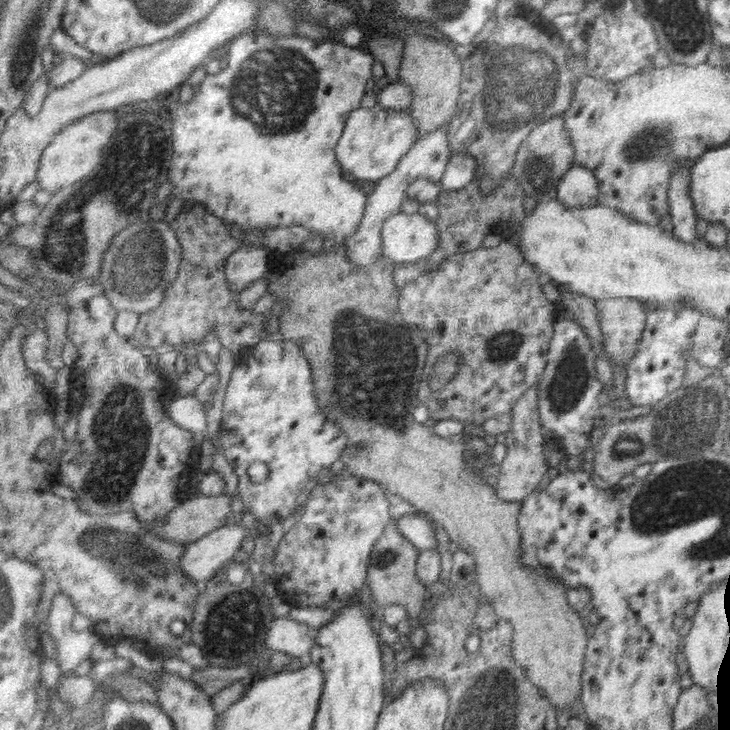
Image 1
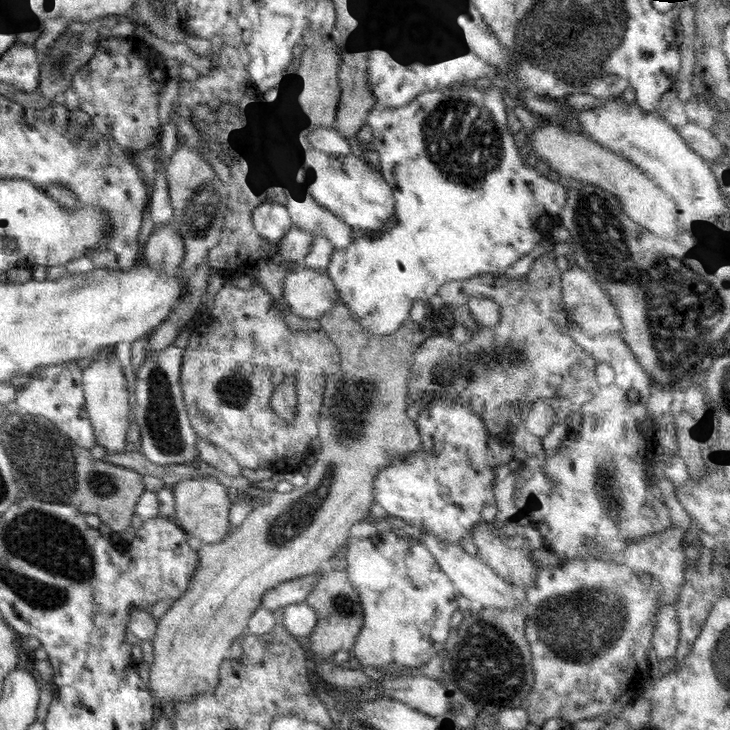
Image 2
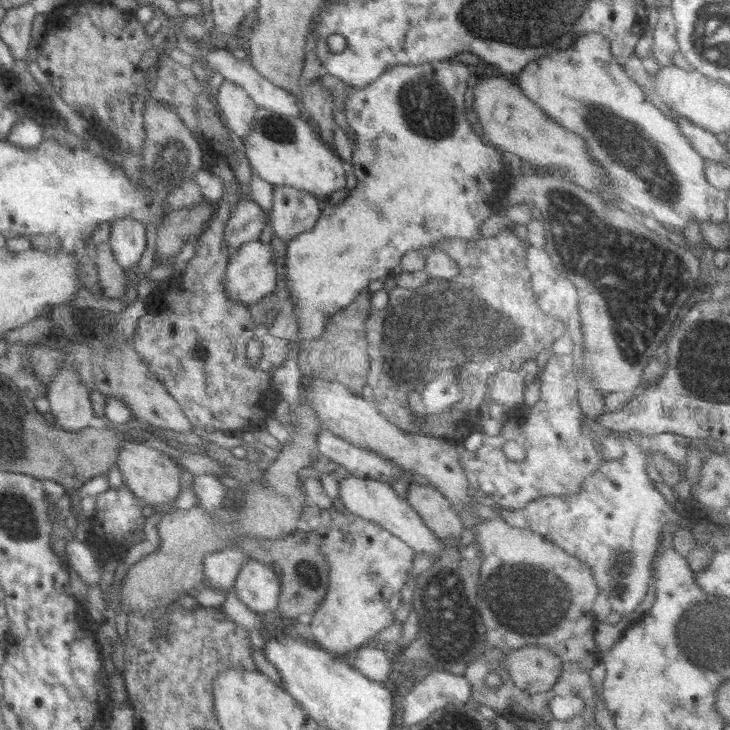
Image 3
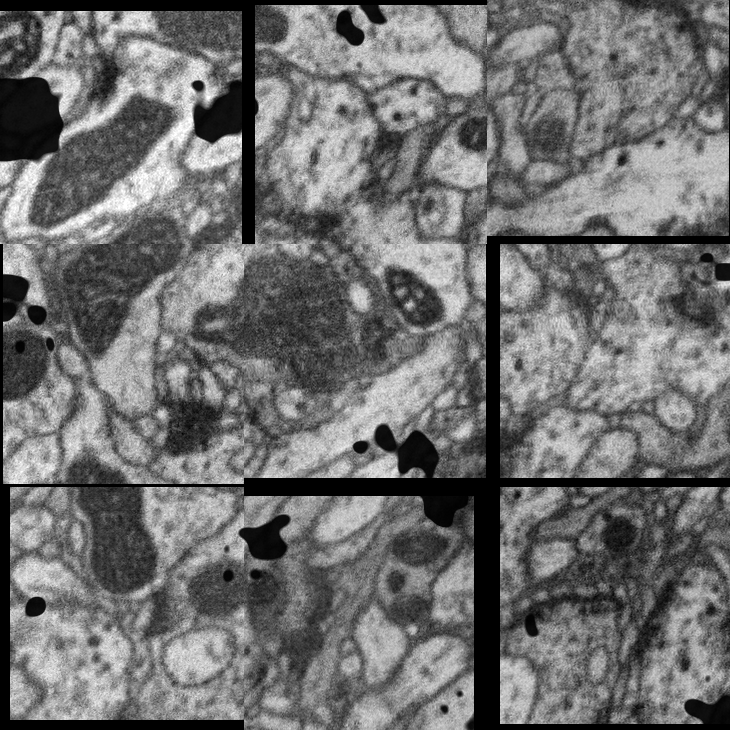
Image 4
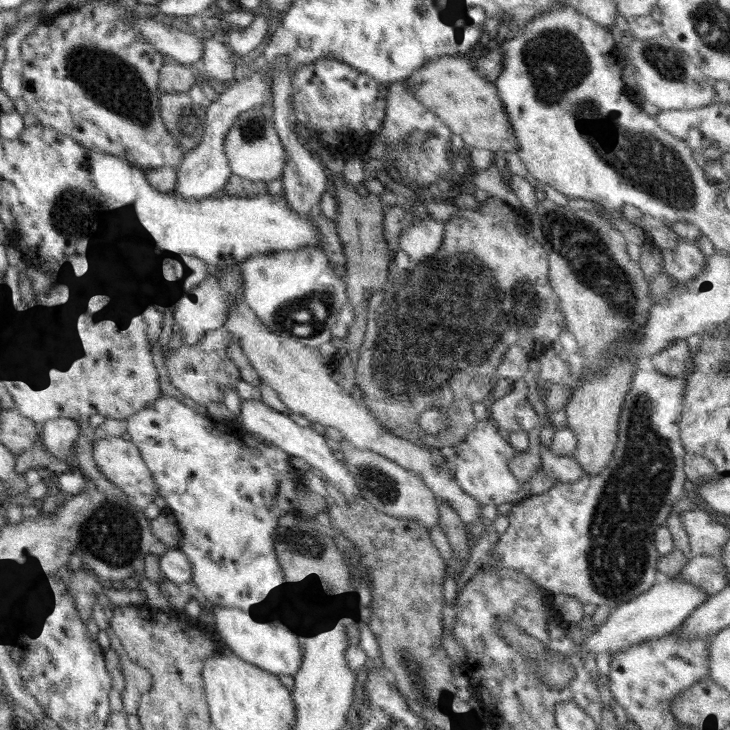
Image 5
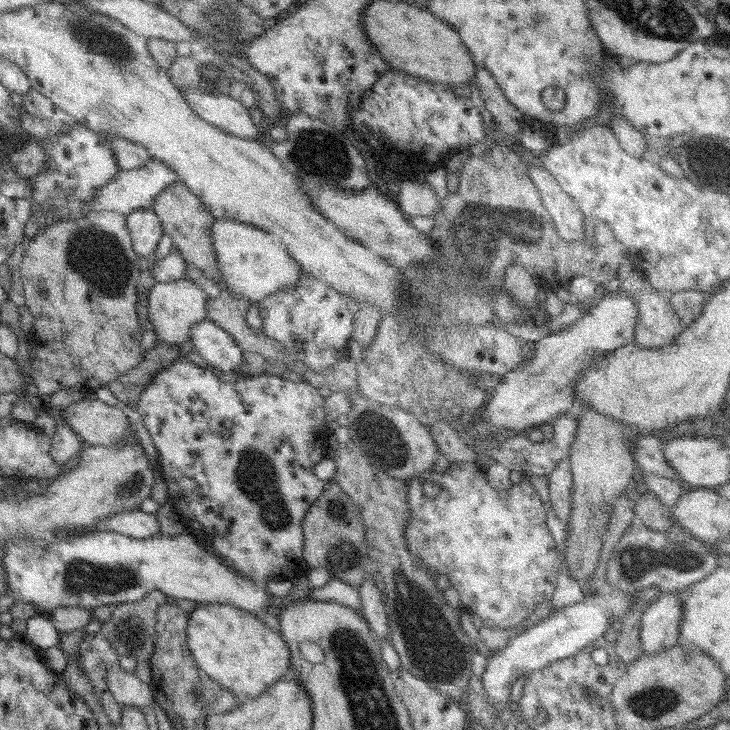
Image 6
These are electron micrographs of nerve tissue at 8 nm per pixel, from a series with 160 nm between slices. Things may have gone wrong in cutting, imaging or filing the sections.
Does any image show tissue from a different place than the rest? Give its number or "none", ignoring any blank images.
none

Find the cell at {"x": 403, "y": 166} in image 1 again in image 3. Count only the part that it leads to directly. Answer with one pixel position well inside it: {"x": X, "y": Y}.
{"x": 239, "y": 109}

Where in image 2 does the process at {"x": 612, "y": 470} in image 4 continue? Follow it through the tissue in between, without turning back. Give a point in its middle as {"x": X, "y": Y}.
{"x": 201, "y": 507}

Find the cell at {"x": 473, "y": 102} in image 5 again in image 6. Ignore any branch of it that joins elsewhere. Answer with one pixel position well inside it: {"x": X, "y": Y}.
{"x": 413, "y": 40}

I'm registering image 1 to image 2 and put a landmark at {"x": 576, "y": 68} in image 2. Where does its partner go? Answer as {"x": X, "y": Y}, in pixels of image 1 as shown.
{"x": 165, "y": 14}

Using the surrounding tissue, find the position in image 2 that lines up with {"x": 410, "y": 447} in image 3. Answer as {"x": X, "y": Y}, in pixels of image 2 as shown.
{"x": 449, "y": 478}

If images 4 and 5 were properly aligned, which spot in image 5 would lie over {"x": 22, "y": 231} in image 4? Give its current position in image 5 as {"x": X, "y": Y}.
{"x": 705, "y": 220}

